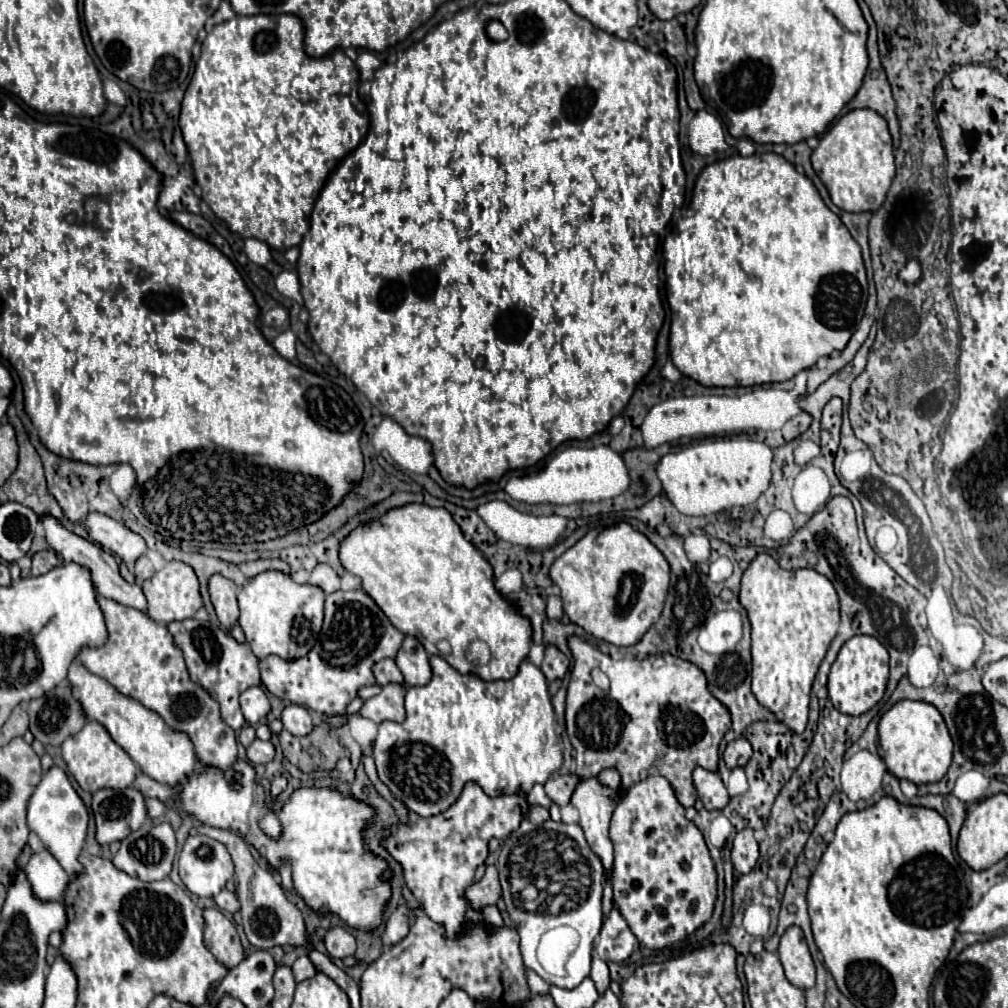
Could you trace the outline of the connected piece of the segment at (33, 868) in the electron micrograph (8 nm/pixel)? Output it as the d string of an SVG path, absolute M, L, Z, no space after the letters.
M47 850L33 854L23 872L37 900L63 902L63 892L69 884L69 876Z

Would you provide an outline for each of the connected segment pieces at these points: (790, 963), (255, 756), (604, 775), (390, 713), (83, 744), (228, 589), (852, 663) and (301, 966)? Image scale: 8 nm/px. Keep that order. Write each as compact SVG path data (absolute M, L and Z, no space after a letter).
M791 926L783 934L779 944L779 958L785 968L785 976L793 986L803 990L815 986L815 964L799 926Z
M255 740L251 742L251 746L247 748L247 760L251 764L267 764L275 758L275 746L271 742L263 742L263 740Z
M607 768L607 770L599 772L597 780L599 780L603 786L607 786L607 788L617 788L617 786L621 784L621 776L619 776L619 772L615 772L615 768Z
M387 684L383 686L381 694L365 700L359 714L373 720L375 724L385 720L403 722L405 720L405 706L403 706L405 692L407 692L405 684Z
M87 720L81 732L77 732L75 736L69 736L61 744L61 752L71 776L85 792L91 792L91 794L101 788L113 788L113 790L129 788L135 782L135 776L139 770L137 764L131 760L131 756L119 744L113 742L109 732L97 720Z
M215 574L209 580L209 594L211 594L211 602L215 606L215 612L217 612L217 618L223 626L223 630L231 630L239 618L235 582Z
M853 636L843 644L843 648L837 654L837 660L831 666L827 684L829 700L839 712L859 716L871 710L883 698L887 678L889 678L889 654L885 646L873 636Z
M299 956L299 958L293 962L291 970L293 970L295 982L307 980L307 978L311 978L311 976L315 976L315 974L317 974L317 968L315 968L315 966L313 966L313 962L309 960L309 956Z

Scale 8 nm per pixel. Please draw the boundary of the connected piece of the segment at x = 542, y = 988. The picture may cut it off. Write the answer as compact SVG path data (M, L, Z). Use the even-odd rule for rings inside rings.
M525 968L525 976L527 976L529 990L533 994L547 994L549 992L549 984L541 976L537 976L535 972L531 972L531 968Z

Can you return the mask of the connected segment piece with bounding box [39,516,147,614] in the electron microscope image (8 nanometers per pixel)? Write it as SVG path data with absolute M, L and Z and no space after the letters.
M39 516L39 520L41 520L43 528L45 528L47 544L49 544L57 554L61 554L65 562L77 562L77 564L87 566L87 568L91 570L91 576L93 576L93 582L95 582L95 588L97 588L99 596L105 596L105 598L109 598L109 600L115 600L115 602L119 602L119 604L123 604L123 606L137 608L137 610L141 610L141 612L147 614L147 600L145 600L145 596L143 596L141 586L139 586L139 584L129 584L127 580L121 578L119 568L117 568L117 562L115 562L115 558L113 558L111 552L103 550L99 544L93 544L93 542L89 542L89 540L85 540L85 538L81 538L81 536L69 532L69 530L67 530L59 520L55 520L53 516Z

